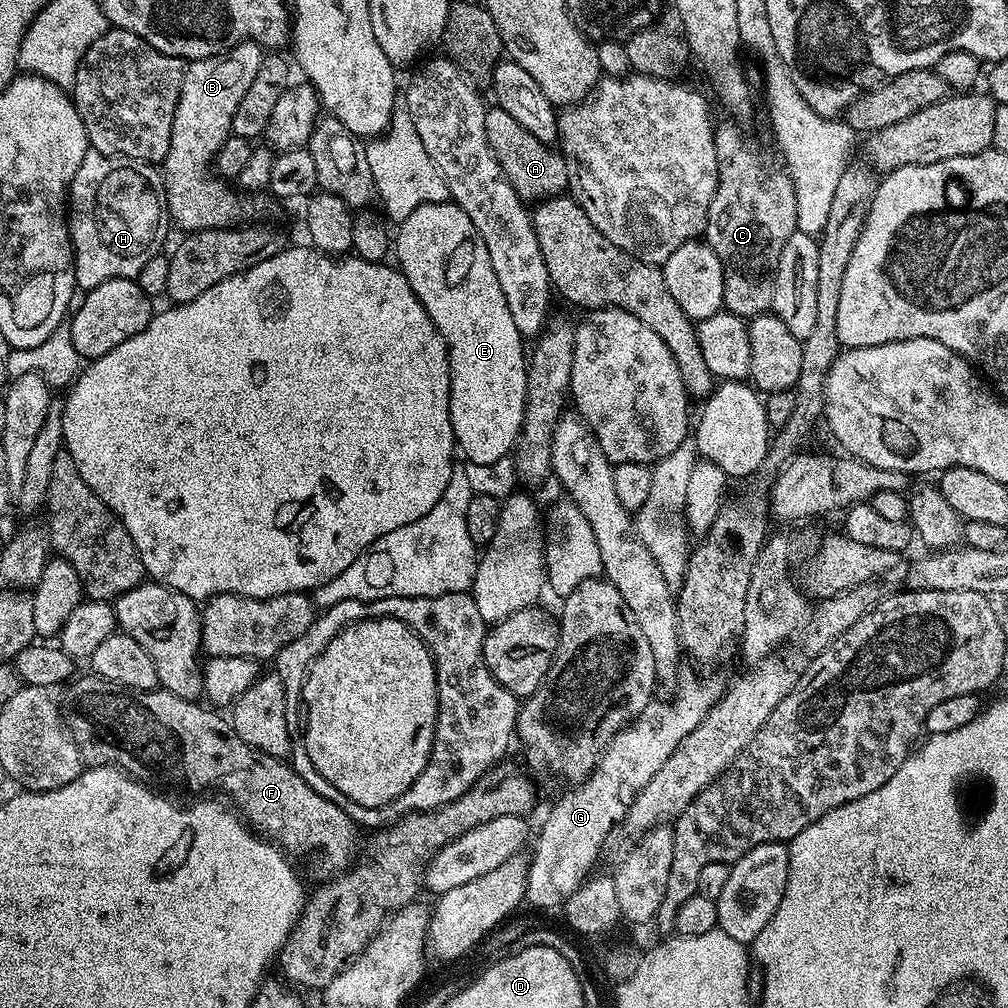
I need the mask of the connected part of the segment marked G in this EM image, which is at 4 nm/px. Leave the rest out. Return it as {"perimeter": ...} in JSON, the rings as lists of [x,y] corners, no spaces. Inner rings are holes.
{"perimeter":[[[687,672],[674,685],[676,697],[672,704],[663,704],[660,698],[653,699],[636,720],[608,743],[608,749],[601,754],[592,773],[569,787],[572,789],[565,796],[557,798],[540,828],[536,854],[531,856],[528,865],[528,885],[524,894],[529,905],[559,909],[570,894],[580,888],[589,875],[588,867],[599,858],[612,827],[623,825],[624,815],[646,782],[662,770],[662,762],[674,754],[686,734],[690,734],[719,702],[726,687],[725,681],[699,680],[694,673]]]}

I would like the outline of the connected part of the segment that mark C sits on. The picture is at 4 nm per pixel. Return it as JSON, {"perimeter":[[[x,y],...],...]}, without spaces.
{"perimeter":[[[720,124],[715,125],[716,133],[714,134],[714,146],[718,154],[718,187],[714,190],[714,198],[708,207],[708,226],[706,229],[706,243],[714,250],[714,254],[718,254],[718,258],[724,264],[724,308],[732,312],[735,316],[743,316],[751,318],[754,316],[765,315],[772,307],[772,295],[774,294],[774,278],[776,277],[776,267],[780,261],[782,254],[782,246],[786,246],[786,242],[793,236],[796,230],[796,219],[798,218],[798,202],[794,198],[794,186],[792,179],[789,178],[787,171],[779,170],[775,172],[770,165],[764,161],[764,156],[760,152],[756,152],[756,144],[739,128],[736,124]]]}

